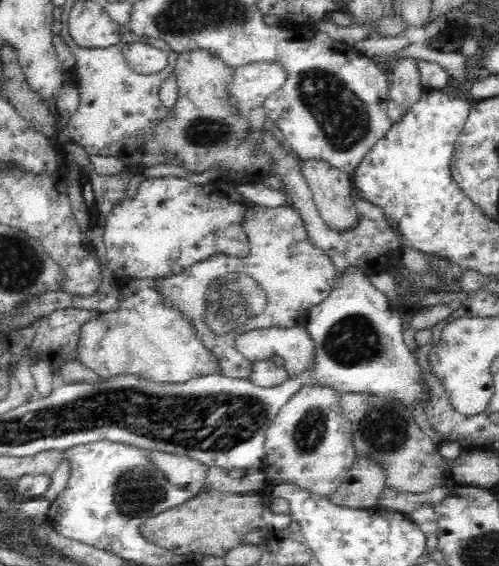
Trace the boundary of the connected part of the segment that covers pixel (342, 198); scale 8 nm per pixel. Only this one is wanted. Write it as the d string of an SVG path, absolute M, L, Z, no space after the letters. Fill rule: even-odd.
M323 159L301 161L300 170L311 189L320 216L331 228L343 230L355 222L356 208L351 200L352 175Z

